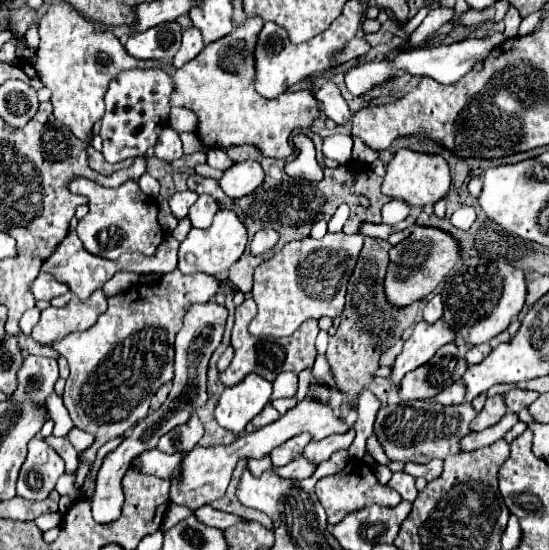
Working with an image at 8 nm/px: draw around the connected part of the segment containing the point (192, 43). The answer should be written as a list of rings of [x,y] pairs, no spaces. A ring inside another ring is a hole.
[[[195,26],[187,28],[187,30],[183,32],[183,44],[181,44],[179,52],[177,52],[175,58],[173,58],[173,66],[179,66],[179,68],[181,68],[185,62],[193,60],[193,58],[203,50],[203,46],[205,46],[205,42],[203,42],[203,38],[201,38],[201,32],[199,32]]]

